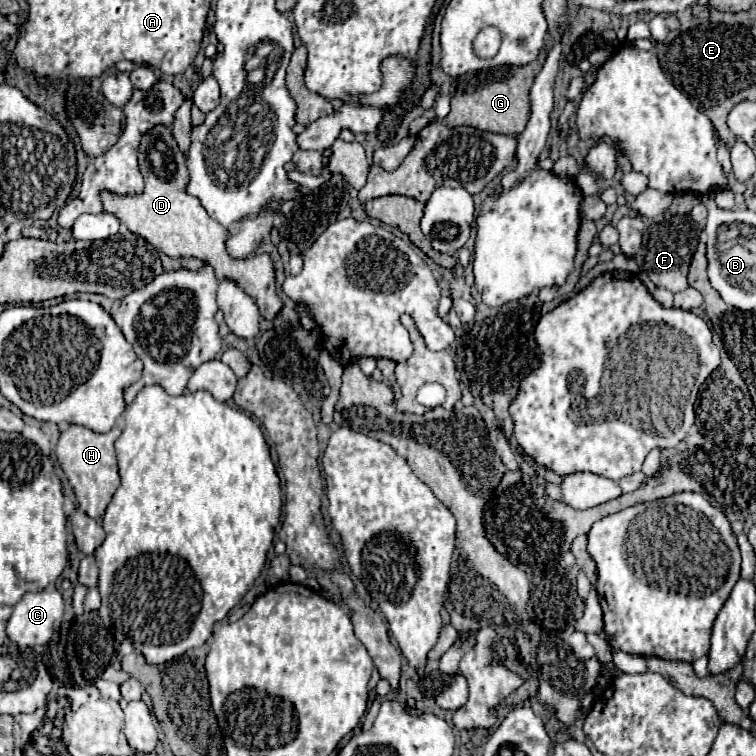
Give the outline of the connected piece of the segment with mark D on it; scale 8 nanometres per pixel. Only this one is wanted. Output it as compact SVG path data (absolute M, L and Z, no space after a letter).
M164 124L154 126L144 134L140 142L140 172L144 176L144 190L140 194L120 194L116 196L110 190L100 192L102 208L114 214L122 224L128 226L130 232L140 234L146 242L150 242L156 250L178 258L178 256L196 256L202 262L210 262L216 270L218 280L234 280L246 294L254 296L260 314L266 320L272 320L280 308L282 300L276 294L274 284L274 266L268 254L254 254L246 260L234 260L224 246L228 230L220 226L216 220L208 216L198 198L188 196L184 192L184 184L188 184L188 170L184 164L184 154L180 152L172 130Z

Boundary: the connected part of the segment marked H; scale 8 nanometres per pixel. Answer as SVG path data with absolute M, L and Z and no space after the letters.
M70 424L62 430L62 434L58 438L58 446L56 446L58 462L64 470L70 486L74 488L80 510L84 510L92 518L100 518L104 514L108 502L112 500L114 492L120 486L120 476L118 476L118 466L116 466L116 450L114 450L114 442L118 436L120 436L118 426L114 426L106 434L96 434L84 426Z

